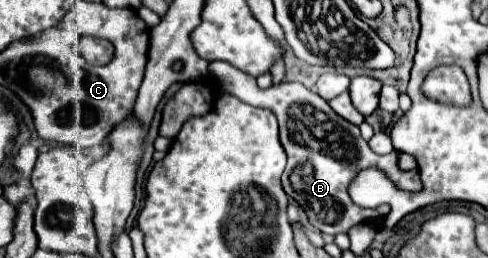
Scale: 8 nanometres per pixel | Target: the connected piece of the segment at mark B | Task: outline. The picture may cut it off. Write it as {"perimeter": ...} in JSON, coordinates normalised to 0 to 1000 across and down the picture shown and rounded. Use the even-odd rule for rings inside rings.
{"perimeter":[[[443,233],[430,240],[430,279],[443,295],[443,310],[455,326],[455,341],[467,364],[480,364],[484,380],[525,403],[537,419],[553,419],[574,481],[574,550],[590,597],[590,643],[578,674],[578,721],[582,744],[602,767],[631,829],[631,853],[643,884],[652,884],[664,907],[697,907],[713,899],[721,876],[791,837],[795,798],[775,806],[738,806],[713,767],[713,705],[725,690],[738,651],[750,643],[779,643],[807,713],[824,736],[861,736],[861,674],[857,659],[830,667],[816,643],[816,581],[803,581],[799,597],[770,597],[754,566],[754,550],[738,527],[738,504],[697,457],[668,388],[660,388],[648,357],[631,349],[615,318],[574,318],[566,333],[553,333],[545,349],[525,333],[525,310],[512,287],[500,287],[496,271],[480,264],[467,240]],[[639,636],[639,643],[619,643]]]}

